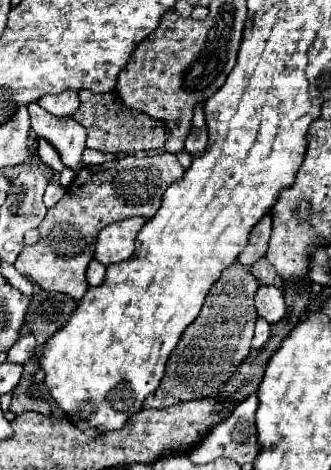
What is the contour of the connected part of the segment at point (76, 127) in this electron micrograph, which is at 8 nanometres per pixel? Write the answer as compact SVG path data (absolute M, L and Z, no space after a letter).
M38 102L28 104L28 110L36 136L46 138L60 152L66 166L76 166L86 148L86 130L74 118L56 118L48 114Z

